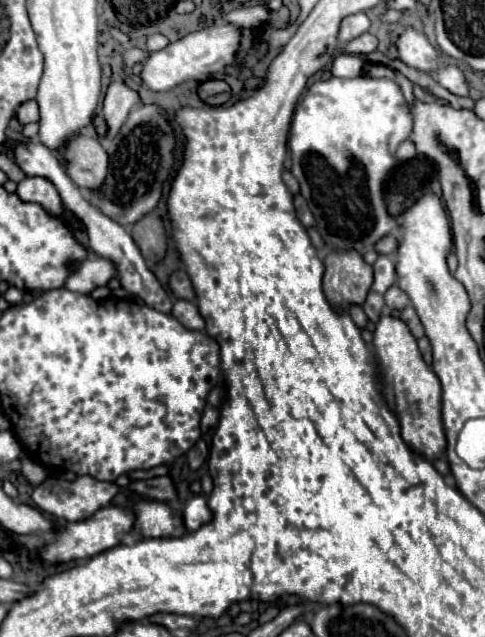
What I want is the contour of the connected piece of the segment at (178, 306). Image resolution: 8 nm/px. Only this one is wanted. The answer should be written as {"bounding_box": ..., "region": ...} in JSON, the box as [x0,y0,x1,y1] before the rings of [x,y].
{"bounding_box":[172,300,204,330],"region":[[[174,300],[172,306],[172,316],[178,318],[186,328],[192,330],[204,330],[204,320],[198,312],[198,306],[190,300]]]}

